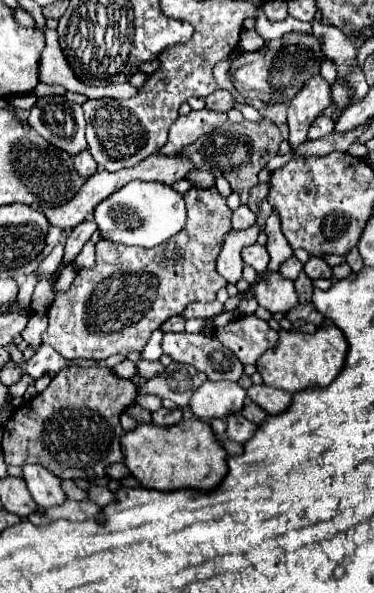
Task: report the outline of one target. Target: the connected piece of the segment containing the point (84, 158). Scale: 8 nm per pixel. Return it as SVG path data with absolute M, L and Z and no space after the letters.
M85 151L85 153L79 153L79 155L75 157L75 169L77 169L77 173L79 173L83 179L87 179L87 177L91 177L91 175L97 173L97 163L93 161L91 153Z

